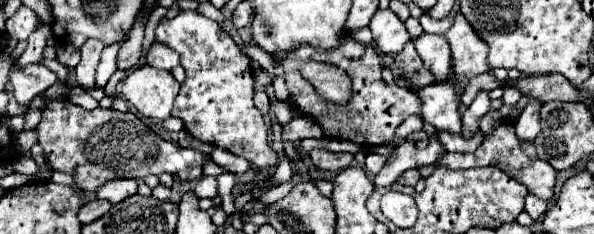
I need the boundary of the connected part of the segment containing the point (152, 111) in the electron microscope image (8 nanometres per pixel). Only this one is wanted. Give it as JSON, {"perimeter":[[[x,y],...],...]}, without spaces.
{"perimeter":[[[148,64],[136,68],[122,82],[122,96],[146,118],[166,120],[178,92],[180,84],[168,70],[156,70]]]}

